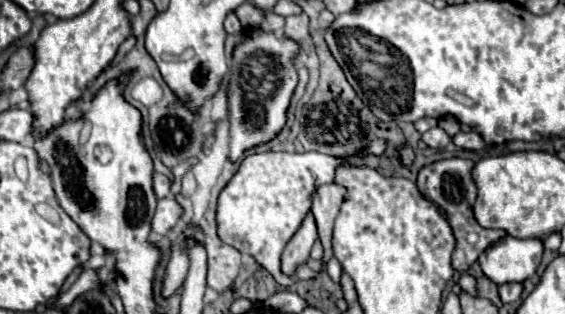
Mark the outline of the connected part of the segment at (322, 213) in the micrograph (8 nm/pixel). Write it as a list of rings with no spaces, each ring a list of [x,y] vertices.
[[[324,184],[318,186],[316,192],[312,194],[312,214],[318,226],[318,236],[324,248],[324,256],[322,256],[322,264],[326,264],[332,258],[332,226],[334,226],[334,218],[340,210],[344,198],[344,188],[338,184]]]

